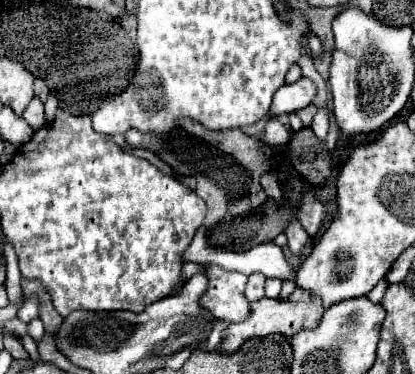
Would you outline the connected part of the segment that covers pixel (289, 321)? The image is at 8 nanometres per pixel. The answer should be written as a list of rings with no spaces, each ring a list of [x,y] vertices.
[[[311,295],[307,301],[293,301],[293,299],[279,299],[279,297],[275,297],[275,299],[263,297],[263,299],[251,303],[251,315],[243,323],[231,323],[229,325],[229,329],[223,333],[221,349],[225,353],[233,353],[233,351],[237,351],[241,347],[243,341],[253,339],[253,337],[265,337],[269,333],[283,333],[283,335],[291,337],[297,331],[315,329],[321,323],[323,311],[325,311],[325,307],[323,307],[323,303],[315,295]]]

